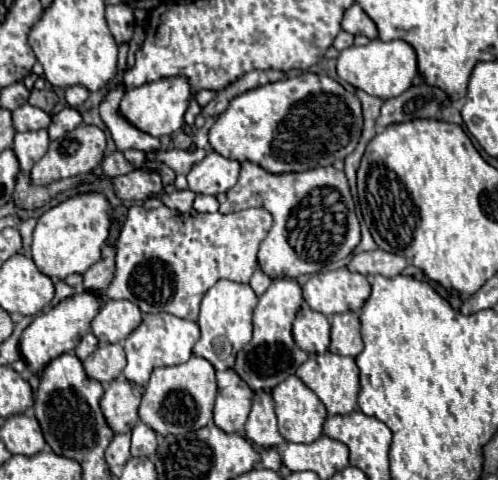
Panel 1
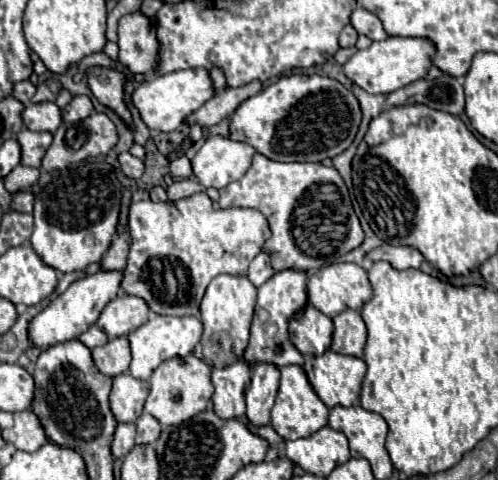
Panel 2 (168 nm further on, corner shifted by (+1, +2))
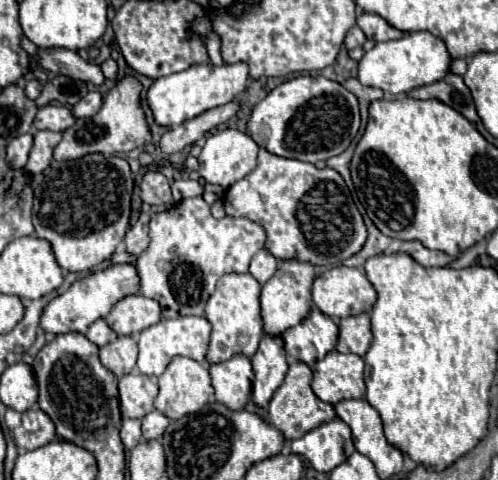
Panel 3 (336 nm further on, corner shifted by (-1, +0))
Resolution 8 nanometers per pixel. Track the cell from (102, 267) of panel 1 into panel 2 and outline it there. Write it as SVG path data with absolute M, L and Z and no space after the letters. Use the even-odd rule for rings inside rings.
M127 232L117 234L117 236L113 238L109 250L107 250L105 256L101 258L101 270L105 270L105 272L109 272L109 270L123 272L127 252L129 252L129 234L127 234Z

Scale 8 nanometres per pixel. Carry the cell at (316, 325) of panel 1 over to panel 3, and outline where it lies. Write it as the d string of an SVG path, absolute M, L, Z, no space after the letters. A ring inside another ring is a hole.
M313 306L301 324L285 330L281 336L289 356L305 364L313 364L317 360L323 360L325 354L335 348L339 328L329 316Z

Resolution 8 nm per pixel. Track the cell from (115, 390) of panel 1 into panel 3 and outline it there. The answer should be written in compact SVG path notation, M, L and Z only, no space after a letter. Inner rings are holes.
M129 372L119 378L119 402L125 418L143 418L153 410L157 384L141 372Z

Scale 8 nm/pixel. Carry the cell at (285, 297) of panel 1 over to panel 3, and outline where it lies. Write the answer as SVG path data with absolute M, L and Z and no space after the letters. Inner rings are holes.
M283 260L277 272L265 282L261 290L261 316L265 324L265 334L281 334L287 328L299 324L311 310L311 286L315 280L315 270L309 262Z

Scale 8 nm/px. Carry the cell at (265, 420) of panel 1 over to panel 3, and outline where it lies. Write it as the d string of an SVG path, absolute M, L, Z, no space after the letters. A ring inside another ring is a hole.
M265 334L257 352L251 356L255 382L253 382L253 402L257 406L267 406L271 394L281 386L287 374L287 354L281 336Z

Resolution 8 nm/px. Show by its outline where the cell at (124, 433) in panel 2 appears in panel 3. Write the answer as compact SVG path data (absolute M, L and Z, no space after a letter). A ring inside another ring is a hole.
M123 420L123 426L121 426L121 440L123 440L123 446L127 450L131 450L133 446L139 444L141 440L141 420Z

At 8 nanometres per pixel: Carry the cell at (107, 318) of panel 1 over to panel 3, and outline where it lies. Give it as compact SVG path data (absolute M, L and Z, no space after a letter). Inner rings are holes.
M143 294L125 296L113 306L105 320L117 334L135 336L161 320L161 306L157 300Z

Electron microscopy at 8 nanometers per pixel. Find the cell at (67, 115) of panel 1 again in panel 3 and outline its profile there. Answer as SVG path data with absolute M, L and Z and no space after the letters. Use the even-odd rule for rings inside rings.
M89 92L85 98L81 98L75 104L73 114L75 114L75 118L91 118L99 112L101 104L103 104L103 96L99 92Z

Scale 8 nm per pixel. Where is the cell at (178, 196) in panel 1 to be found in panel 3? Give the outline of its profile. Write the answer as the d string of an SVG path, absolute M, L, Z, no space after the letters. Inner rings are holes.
M191 178L175 180L175 182L171 184L171 190L173 190L173 198L175 198L177 202L183 200L183 198L191 198L191 196L201 196L201 194L203 194L201 182L191 180Z

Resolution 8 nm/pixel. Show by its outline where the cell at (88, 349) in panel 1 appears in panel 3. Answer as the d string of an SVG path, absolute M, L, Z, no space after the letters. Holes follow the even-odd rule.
M101 318L101 320L97 320L97 322L93 322L91 326L89 326L89 330L87 330L87 334L85 334L93 344L97 344L99 348L101 346L105 346L107 342L111 342L113 340L113 330L107 326L107 322Z

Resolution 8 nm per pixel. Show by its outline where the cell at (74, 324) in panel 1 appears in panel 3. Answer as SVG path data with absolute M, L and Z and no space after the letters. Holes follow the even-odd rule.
M113 264L105 270L93 272L85 278L73 282L73 286L65 294L53 298L43 310L41 326L45 332L53 332L53 334L65 334L65 332L85 334L89 324L93 324L99 318L105 318L111 312L115 302L119 302L121 298L125 298L129 294L137 294L137 292L139 292L137 268L133 264Z

